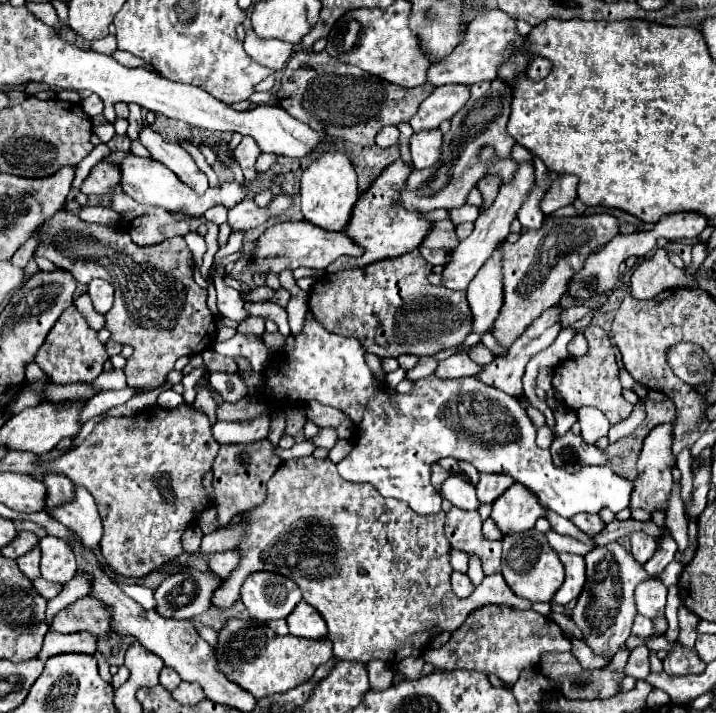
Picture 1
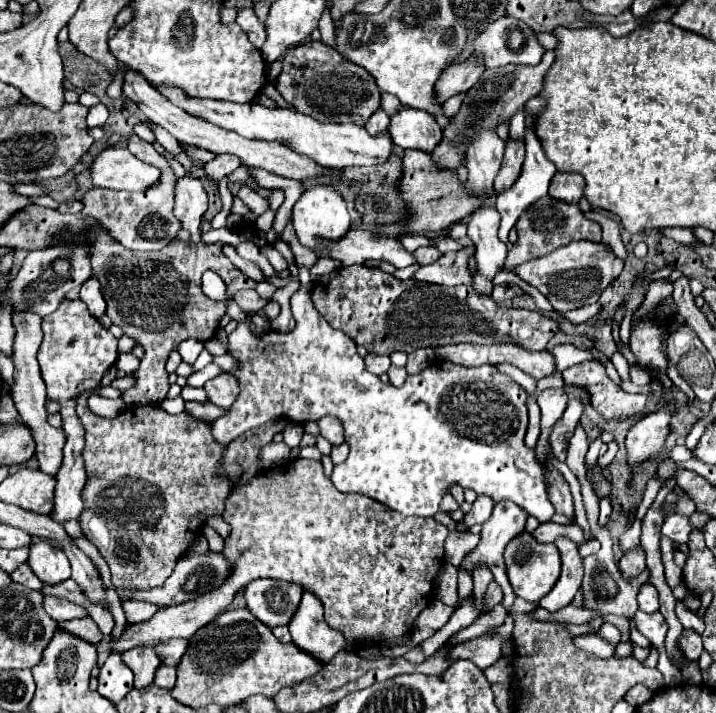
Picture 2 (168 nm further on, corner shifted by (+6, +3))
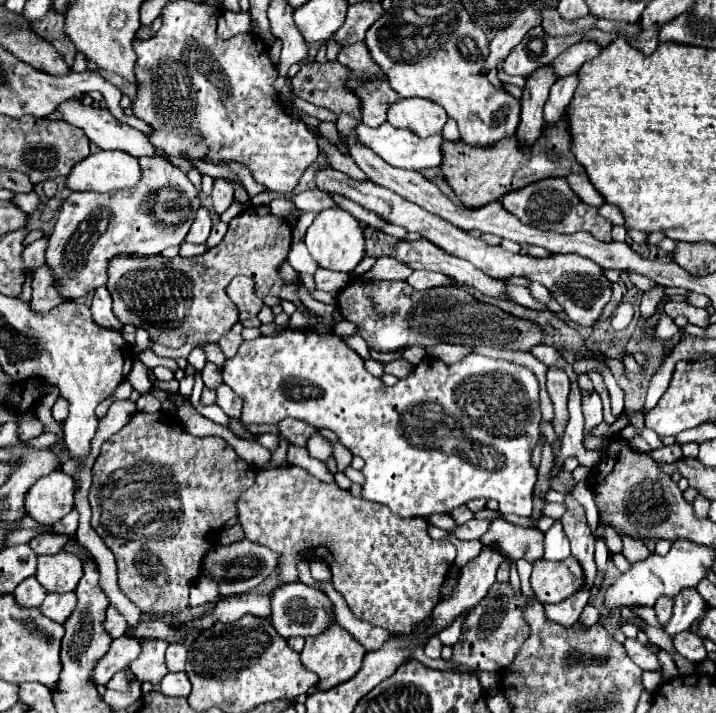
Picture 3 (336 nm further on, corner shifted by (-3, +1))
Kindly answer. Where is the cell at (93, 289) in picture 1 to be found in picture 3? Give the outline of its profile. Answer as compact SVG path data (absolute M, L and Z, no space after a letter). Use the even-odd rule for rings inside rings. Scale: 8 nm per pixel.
M97 288L95 296L93 296L93 304L91 304L91 312L93 312L93 320L97 324L103 324L103 328L111 328L111 330L121 330L121 322L117 320L117 316L111 312L111 296L107 292L107 288Z

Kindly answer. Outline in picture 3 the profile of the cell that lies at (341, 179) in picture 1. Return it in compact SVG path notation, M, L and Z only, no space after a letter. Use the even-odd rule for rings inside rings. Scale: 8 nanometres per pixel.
M331 208L317 214L313 224L307 228L305 246L321 268L329 268L337 272L351 272L365 254L365 238L359 222L341 208Z

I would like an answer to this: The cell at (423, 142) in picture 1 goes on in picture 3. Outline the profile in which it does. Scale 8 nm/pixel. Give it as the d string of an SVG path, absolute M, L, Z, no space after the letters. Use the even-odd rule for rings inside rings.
M399 98L389 106L387 122L395 128L417 132L419 136L433 136L435 132L443 130L447 114L443 106L427 98Z

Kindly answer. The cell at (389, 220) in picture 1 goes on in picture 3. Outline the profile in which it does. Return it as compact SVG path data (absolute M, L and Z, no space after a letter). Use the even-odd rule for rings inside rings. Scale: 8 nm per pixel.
M563 116L563 120L543 132L535 146L527 152L519 150L519 144L515 144L515 136L489 148L473 148L463 140L443 142L443 164L439 166L439 170L443 172L445 182L453 188L461 204L467 204L467 208L481 208L483 204L499 200L507 192L525 188L531 182L585 172L585 168L571 154L569 142L571 136L567 134L567 120Z

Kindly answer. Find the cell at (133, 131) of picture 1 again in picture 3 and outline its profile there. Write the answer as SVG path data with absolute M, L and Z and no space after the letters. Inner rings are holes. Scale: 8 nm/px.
M153 156L153 158L139 158L143 180L133 190L119 190L109 194L99 192L73 192L61 206L57 224L53 234L49 236L49 246L45 252L47 266L51 268L53 276L57 278L59 294L65 300L77 300L87 296L99 286L107 284L107 262L117 254L161 254L169 246L179 246L191 222L179 224L163 224L155 222L153 200L155 190L159 188L175 188L187 198L195 198L199 192L185 176L185 172L173 166L167 158Z

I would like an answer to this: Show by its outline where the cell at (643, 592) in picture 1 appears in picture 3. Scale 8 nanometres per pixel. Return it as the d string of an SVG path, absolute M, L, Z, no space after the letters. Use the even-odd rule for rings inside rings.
M661 596L655 602L655 614L661 624L665 624L671 618L671 608L673 608L673 598L669 598L669 596Z

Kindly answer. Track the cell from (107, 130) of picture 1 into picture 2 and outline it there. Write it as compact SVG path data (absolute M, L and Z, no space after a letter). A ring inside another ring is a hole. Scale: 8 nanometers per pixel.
M99 103L88 109L87 114L87 126L89 128L93 127L103 127L110 116L108 108Z

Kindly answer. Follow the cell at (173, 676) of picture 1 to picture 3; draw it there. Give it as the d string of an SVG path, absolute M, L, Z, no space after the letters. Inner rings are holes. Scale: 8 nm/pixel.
M169 672L169 674L165 674L165 678L161 680L157 690L167 696L189 696L191 684L189 684L189 678L185 672Z

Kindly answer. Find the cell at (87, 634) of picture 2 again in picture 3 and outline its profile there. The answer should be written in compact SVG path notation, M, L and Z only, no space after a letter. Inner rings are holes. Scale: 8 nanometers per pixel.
M109 606L107 608L107 618L103 622L103 628L109 632L111 638L119 638L125 634L125 628L127 628L127 622L125 618L115 610L115 606Z

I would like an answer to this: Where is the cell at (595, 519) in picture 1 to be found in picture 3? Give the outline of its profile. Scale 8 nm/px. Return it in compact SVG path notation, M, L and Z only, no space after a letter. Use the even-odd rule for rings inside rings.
M549 368L547 370L547 392L551 396L553 402L553 430L557 434L555 444L551 444L553 456L557 458L559 450L561 450L561 438L563 438L563 430L567 426L569 420L569 412L567 412L567 398L569 398L569 378L563 370L557 368Z

